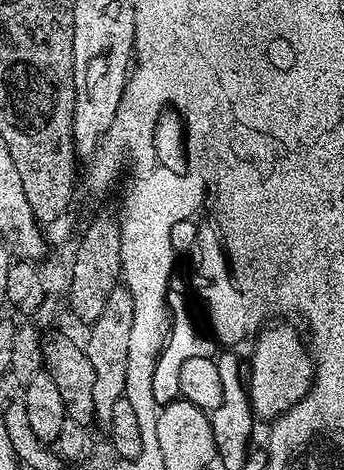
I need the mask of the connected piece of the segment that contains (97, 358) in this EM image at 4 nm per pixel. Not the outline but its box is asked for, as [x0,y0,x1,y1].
[85,283,133,426]

